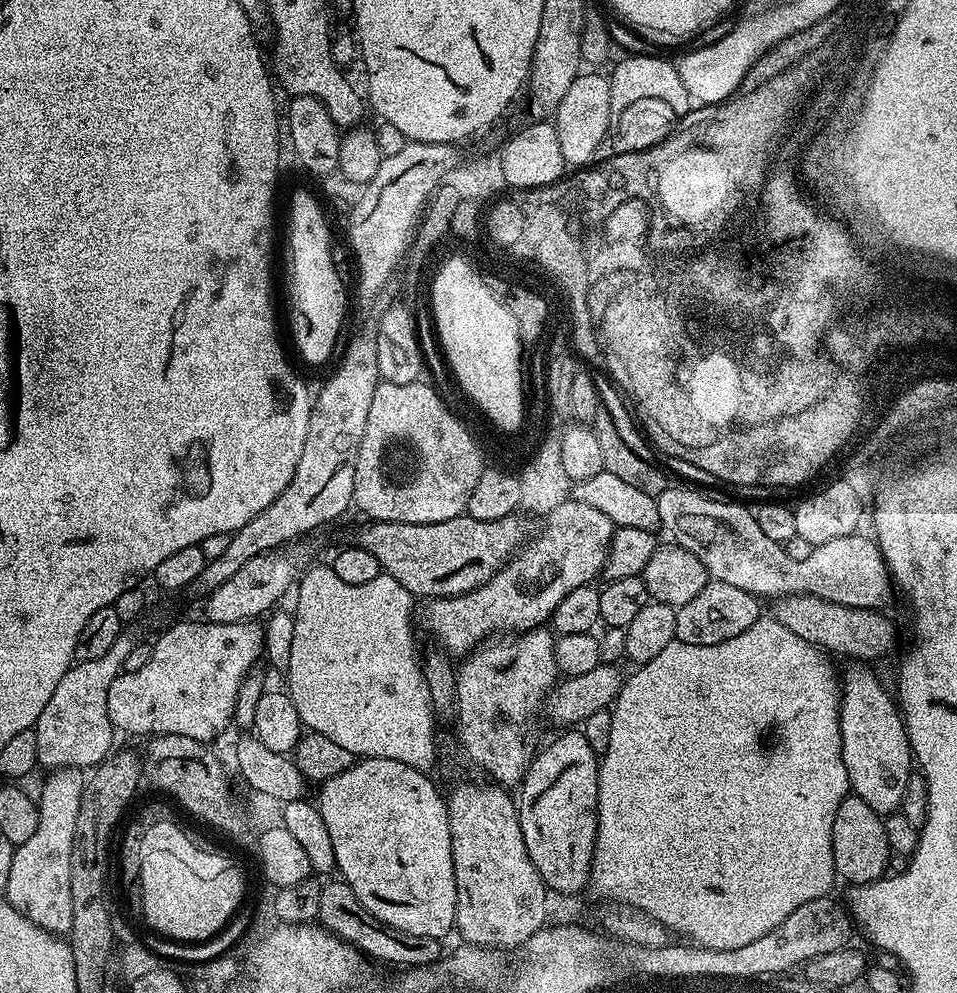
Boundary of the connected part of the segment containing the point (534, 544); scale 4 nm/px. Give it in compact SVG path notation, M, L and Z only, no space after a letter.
M569 498L549 512L544 521L544 529L537 536L535 533L490 582L461 596L442 596L429 599L425 603L428 605L424 608L424 624L432 631L433 638L441 644L437 645L445 653L463 658L473 648L480 647L497 634L515 634L541 627L545 622L551 621L554 606L558 606L558 602L562 602L562 598L566 598L570 590L592 584L595 576L599 577L603 573L614 525L610 518L606 518L606 514L602 514L602 510L594 510L586 506L586 502Z

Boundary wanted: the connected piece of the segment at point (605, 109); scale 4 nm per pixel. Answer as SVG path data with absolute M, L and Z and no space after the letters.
M600 70L581 71L580 75L574 78L574 82L570 82L570 90L566 90L562 102L558 102L554 123L558 130L558 143L562 145L565 165L591 165L594 149L603 139L610 136L610 129L614 124L614 117L610 114L609 77L605 73L603 76Z

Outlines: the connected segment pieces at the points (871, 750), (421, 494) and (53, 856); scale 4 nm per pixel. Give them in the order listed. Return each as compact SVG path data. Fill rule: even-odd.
M856 662L843 669L840 697L842 758L846 762L851 791L870 810L881 814L899 813L904 803L906 784L914 775L914 757L908 744L908 730L897 701L871 672L871 667Z
M383 381L377 383L374 390L374 398L370 398L370 413L366 417L366 430L362 434L362 442L358 446L358 458L356 459L356 469L354 470L354 490L352 491L352 503L355 511L365 512L369 521L375 522L385 520L386 522L410 522L411 524L433 524L434 522L446 522L446 518L454 518L461 515L468 507L468 499L474 491L474 485L483 474L486 461L480 453L480 448L476 445L474 437L468 433L468 428L444 405L444 400L424 382L417 382L408 385L395 385L392 382Z
M68 767L55 769L48 776L37 799L38 827L29 841L13 849L4 896L9 904L40 928L64 934L70 930L73 917L70 858L73 856L78 810L81 809L81 794L86 780L79 769Z

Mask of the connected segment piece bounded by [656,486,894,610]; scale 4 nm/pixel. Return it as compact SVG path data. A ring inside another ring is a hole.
M670 486L657 497L661 527L668 530L669 536L680 547L690 550L692 554L707 568L711 579L727 582L740 590L746 590L757 598L780 599L781 596L792 596L798 593L809 593L823 600L838 602L851 608L883 609L894 593L894 581L885 564L885 558L877 546L875 539L855 532L841 538L834 538L813 547L811 556L805 561L795 561L786 553L783 545L771 541L759 529L755 513L740 504L710 500L702 494L688 488Z

